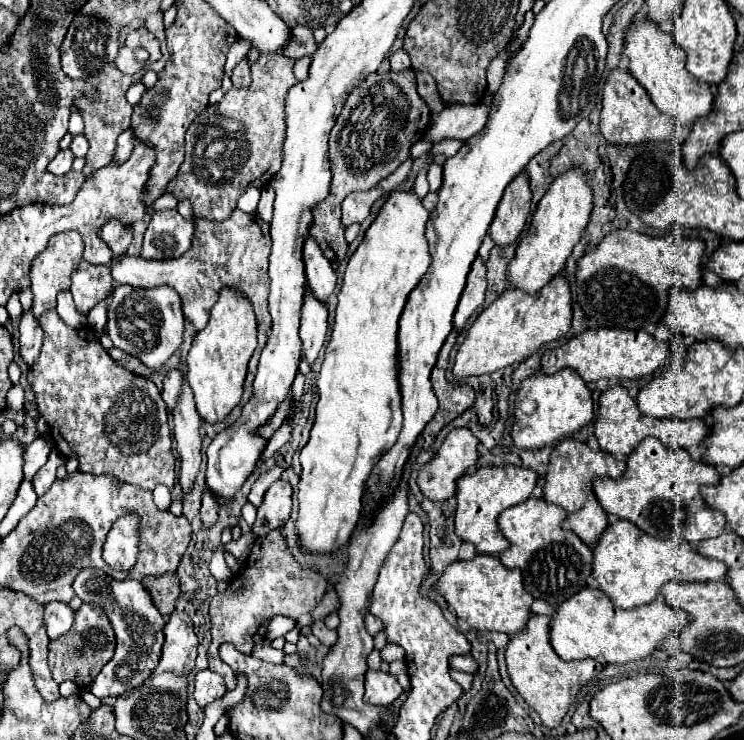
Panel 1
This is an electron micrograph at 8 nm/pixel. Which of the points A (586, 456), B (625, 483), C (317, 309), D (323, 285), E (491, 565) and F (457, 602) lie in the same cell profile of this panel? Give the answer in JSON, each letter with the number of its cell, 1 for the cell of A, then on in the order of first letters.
{"A":1,"B":2,"C":3,"D":4,"E":5,"F":5}

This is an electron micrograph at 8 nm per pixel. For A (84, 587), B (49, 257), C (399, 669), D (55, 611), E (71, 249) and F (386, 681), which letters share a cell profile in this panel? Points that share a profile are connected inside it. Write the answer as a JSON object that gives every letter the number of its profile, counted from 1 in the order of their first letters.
{"A":1,"B":2,"C":3,"D":4,"E":2,"F":5}

